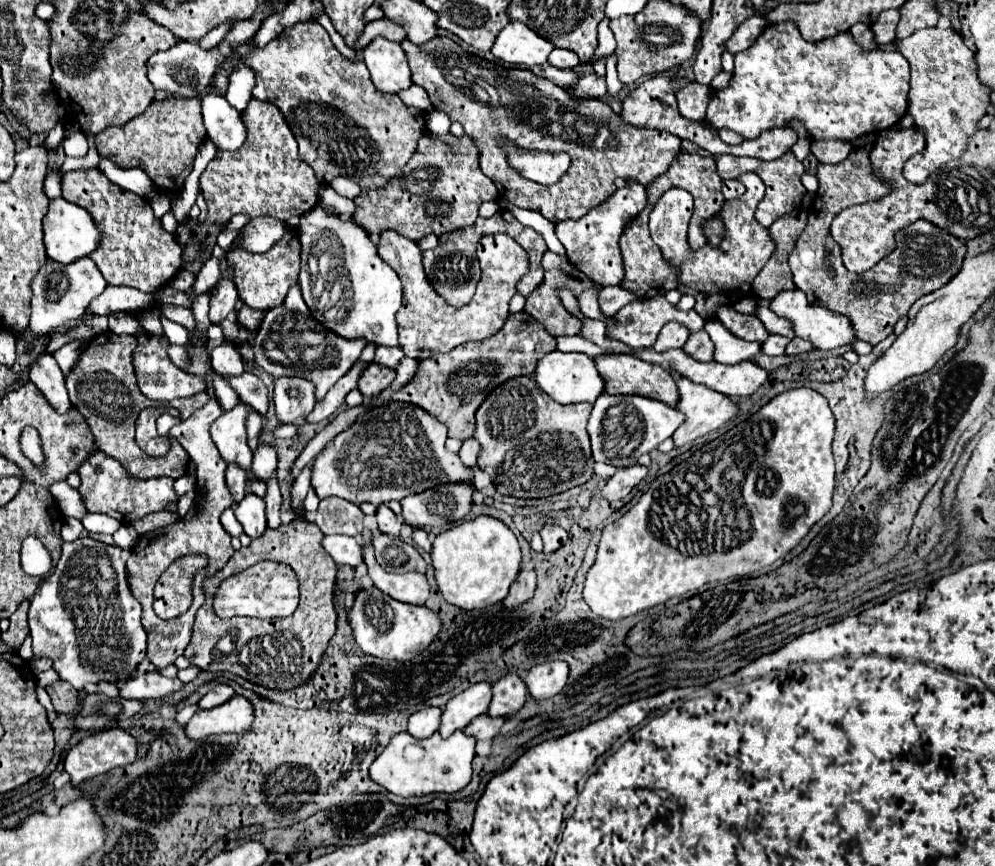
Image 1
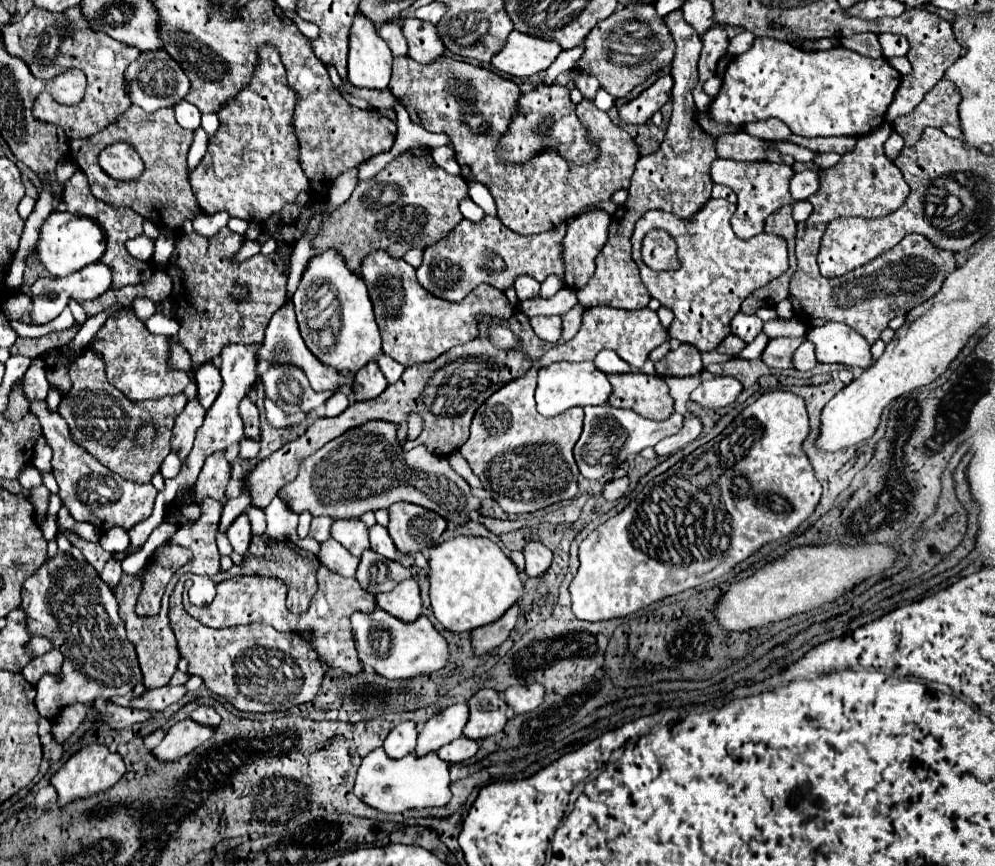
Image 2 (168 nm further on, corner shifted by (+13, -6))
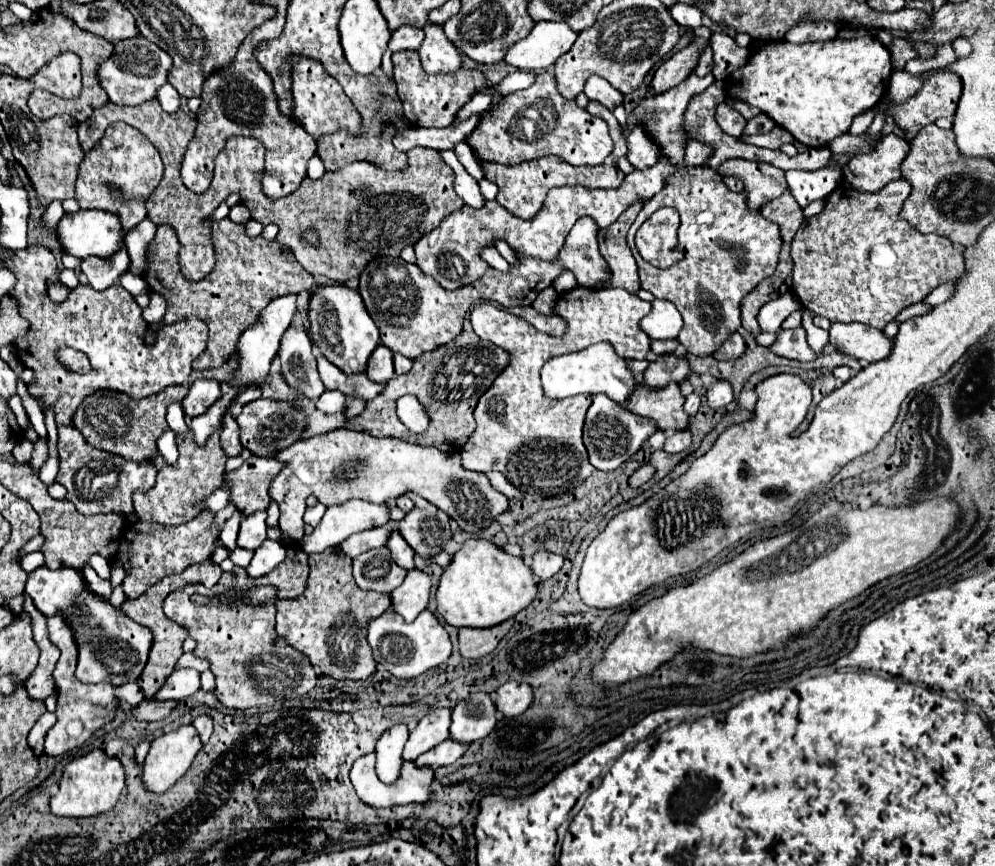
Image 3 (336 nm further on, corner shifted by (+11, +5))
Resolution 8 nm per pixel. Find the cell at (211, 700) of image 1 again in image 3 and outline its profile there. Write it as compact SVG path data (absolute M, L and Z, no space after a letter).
M200 714L200 716L196 716L196 718L194 718L194 722L192 722L192 724L196 726L196 730L198 730L198 734L200 734L202 742L206 744L206 742L208 742L208 738L210 738L210 734L212 734L212 718L210 718L208 714Z

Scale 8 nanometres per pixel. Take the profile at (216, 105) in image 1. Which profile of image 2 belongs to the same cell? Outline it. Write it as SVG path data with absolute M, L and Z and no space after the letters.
M180 101L178 105L174 105L174 113L176 113L176 121L180 127L184 129L200 127L198 109L194 109L194 105L188 105L188 101Z

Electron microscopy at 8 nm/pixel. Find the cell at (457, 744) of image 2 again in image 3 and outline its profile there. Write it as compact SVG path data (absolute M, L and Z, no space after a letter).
M452 738L440 742L438 746L434 746L432 750L424 752L422 756L416 758L416 766L434 766L434 764L440 764L440 766L446 766L446 764L452 764L456 762L460 756L464 756L468 744L462 744L462 742L456 742Z

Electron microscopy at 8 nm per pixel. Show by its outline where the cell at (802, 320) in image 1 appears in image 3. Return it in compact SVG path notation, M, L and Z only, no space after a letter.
M834 322L830 326L830 340L838 352L862 362L878 362L892 350L892 340L888 340L882 330L858 322Z

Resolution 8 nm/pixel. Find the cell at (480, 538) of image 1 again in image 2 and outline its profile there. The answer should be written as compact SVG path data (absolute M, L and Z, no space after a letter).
M454 537L430 549L430 601L436 619L452 633L498 621L522 599L524 583L516 565L486 537Z

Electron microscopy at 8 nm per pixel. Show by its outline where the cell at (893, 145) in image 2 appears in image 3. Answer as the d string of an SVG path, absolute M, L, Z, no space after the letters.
M896 134L880 136L874 150L858 154L848 162L844 180L862 192L878 192L888 182L900 178L900 162L908 154L910 146Z

